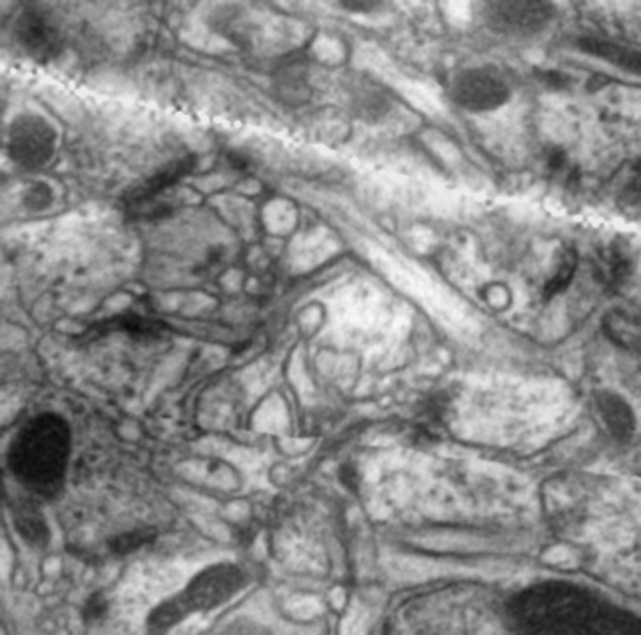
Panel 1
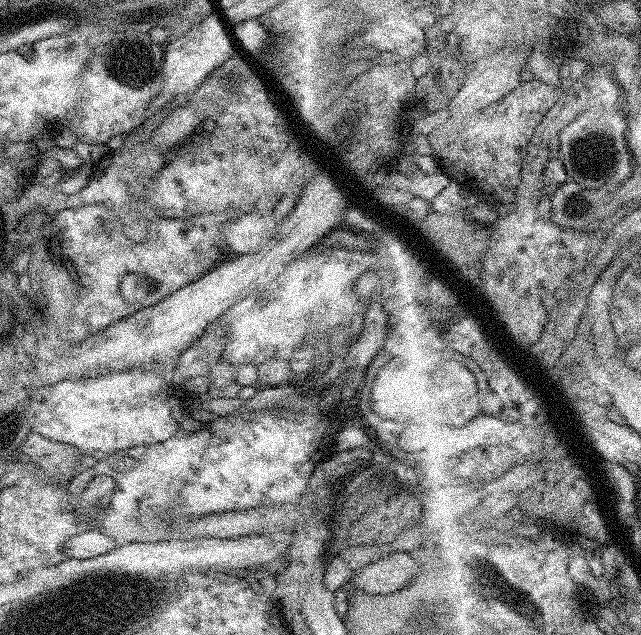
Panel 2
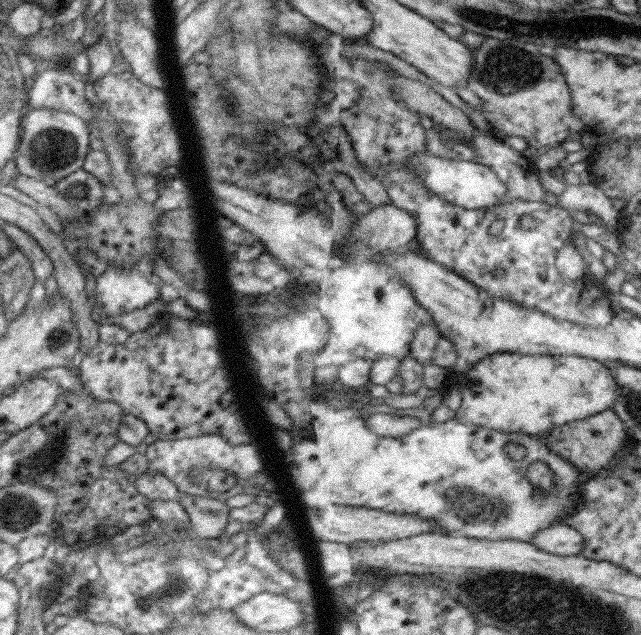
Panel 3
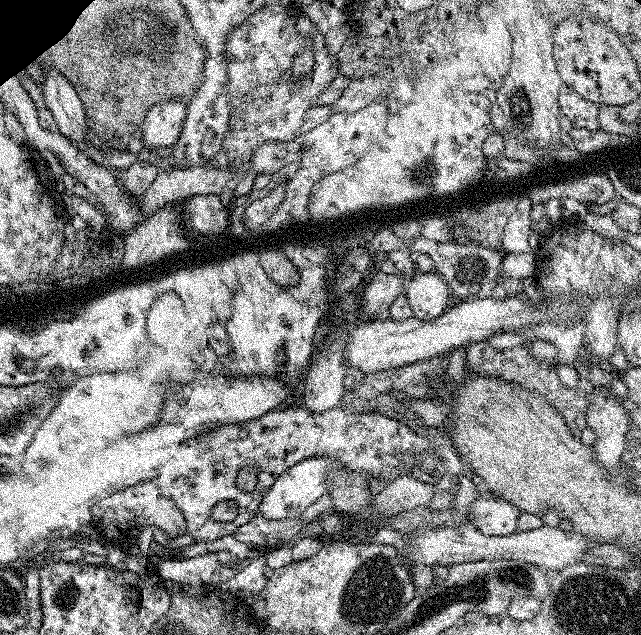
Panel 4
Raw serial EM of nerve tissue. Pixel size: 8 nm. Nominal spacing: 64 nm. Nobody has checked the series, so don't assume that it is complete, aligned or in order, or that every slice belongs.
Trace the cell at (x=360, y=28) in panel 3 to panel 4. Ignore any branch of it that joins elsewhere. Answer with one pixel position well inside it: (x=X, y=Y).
(x=491, y=515)

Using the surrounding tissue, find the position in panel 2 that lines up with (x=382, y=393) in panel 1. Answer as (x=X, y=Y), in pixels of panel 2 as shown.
(x=255, y=385)

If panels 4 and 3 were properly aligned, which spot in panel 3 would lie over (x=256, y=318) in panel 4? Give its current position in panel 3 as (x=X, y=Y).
(x=380, y=329)

